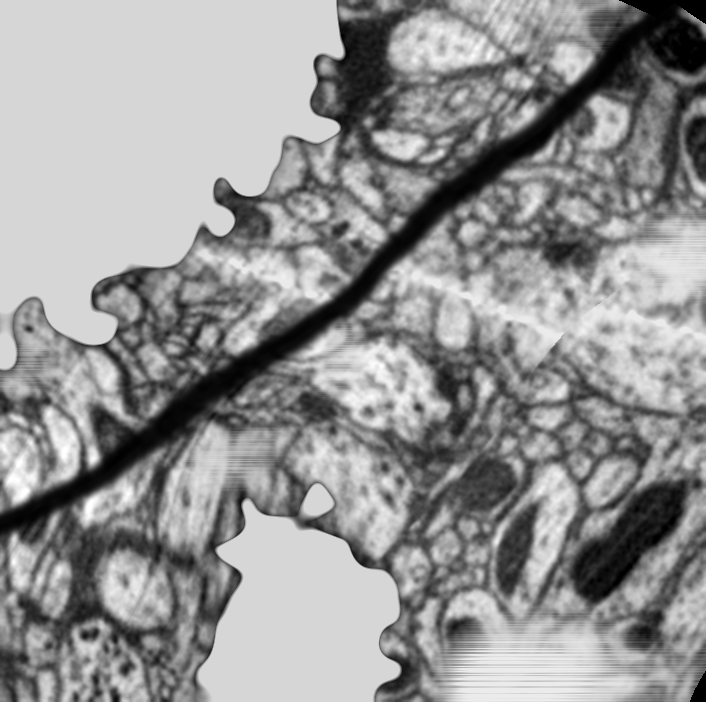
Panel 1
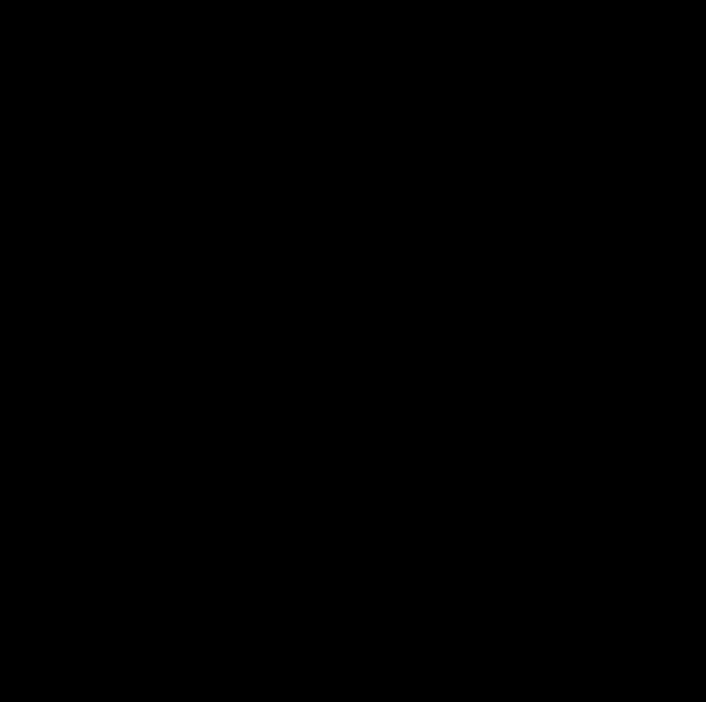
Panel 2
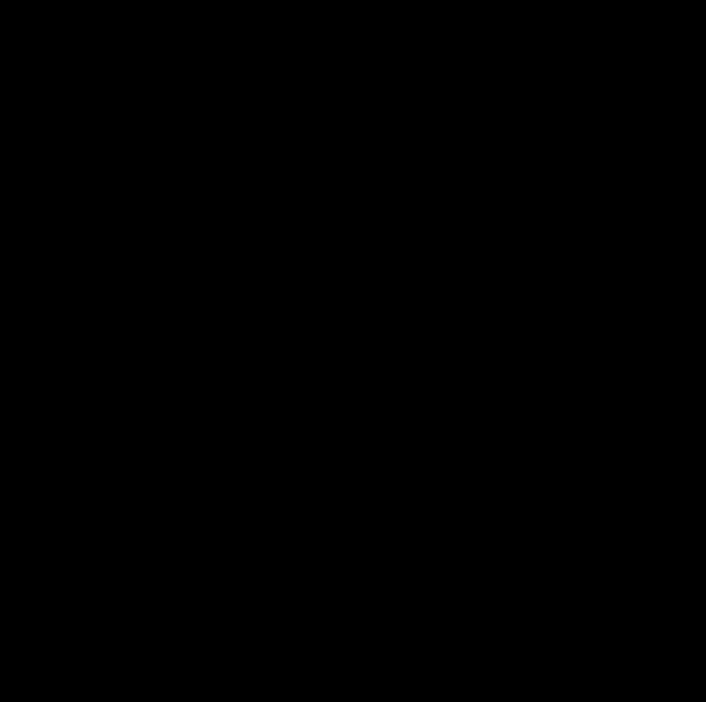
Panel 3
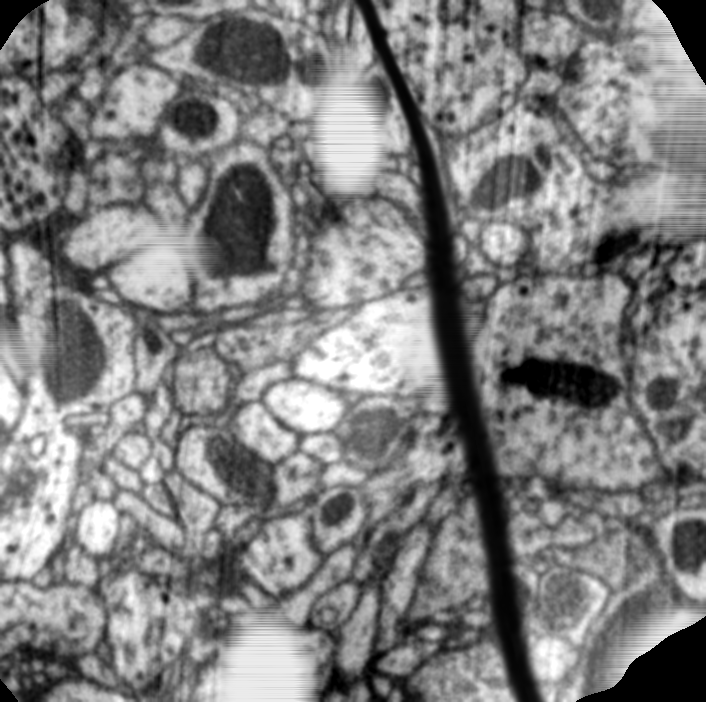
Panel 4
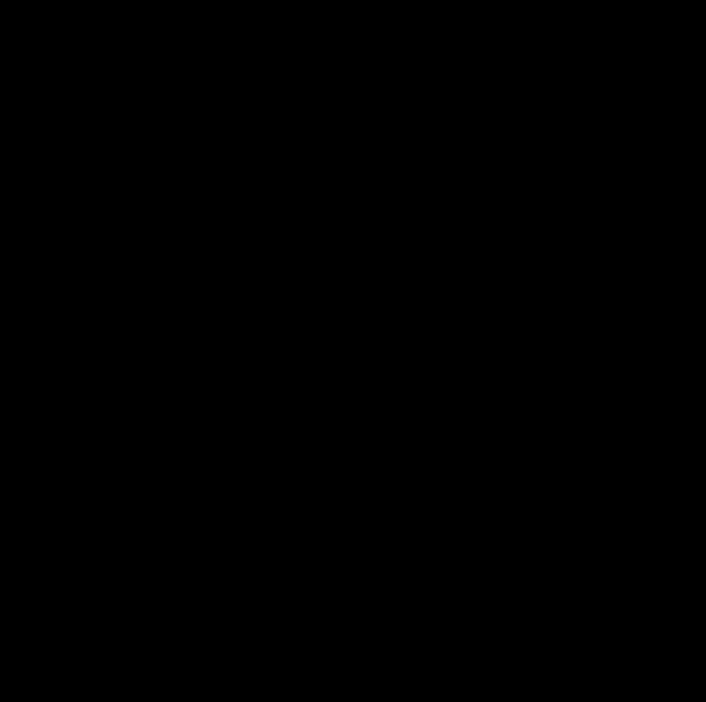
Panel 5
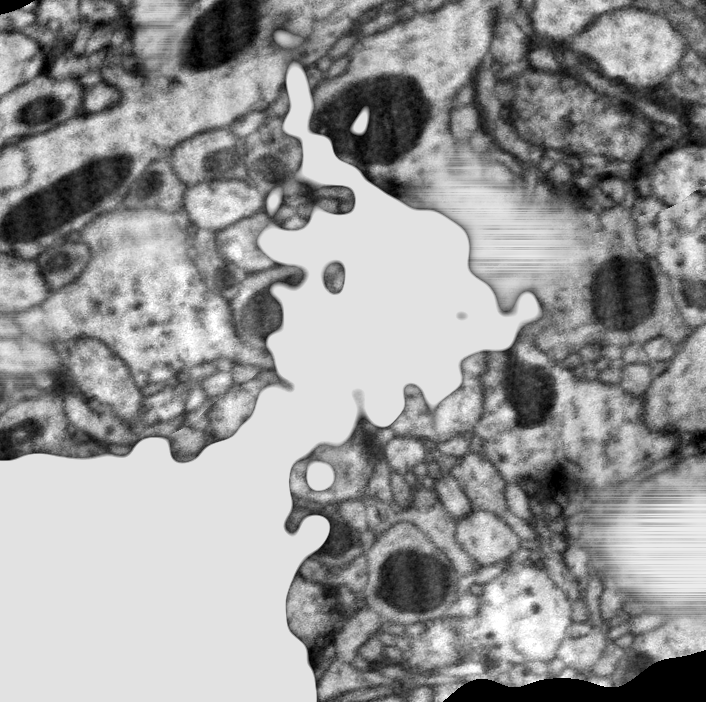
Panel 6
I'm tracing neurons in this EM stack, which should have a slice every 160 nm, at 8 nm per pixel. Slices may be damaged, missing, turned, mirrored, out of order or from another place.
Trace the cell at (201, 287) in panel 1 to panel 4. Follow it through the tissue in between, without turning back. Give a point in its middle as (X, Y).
(169, 532)

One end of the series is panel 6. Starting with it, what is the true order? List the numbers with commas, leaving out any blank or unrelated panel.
6, 4, 1

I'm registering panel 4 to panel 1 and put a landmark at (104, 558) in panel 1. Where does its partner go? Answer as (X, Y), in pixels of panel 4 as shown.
(51, 288)

